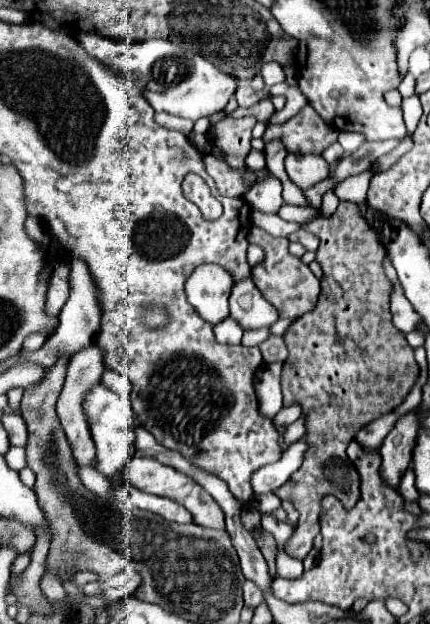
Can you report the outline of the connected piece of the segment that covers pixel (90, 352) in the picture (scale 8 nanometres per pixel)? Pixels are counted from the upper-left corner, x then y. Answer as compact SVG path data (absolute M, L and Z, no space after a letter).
M95 344L81 350L81 352L77 352L69 360L67 378L65 378L63 390L61 390L59 400L57 400L57 416L61 420L61 426L63 426L65 434L67 434L73 456L75 456L75 460L85 460L87 466L93 466L96 449L93 440L91 440L91 434L89 434L89 422L85 422L85 412L81 410L81 402L85 402L85 394L89 392L89 386L97 386L97 382L101 380L103 370L105 370L103 356L101 356L101 350Z

